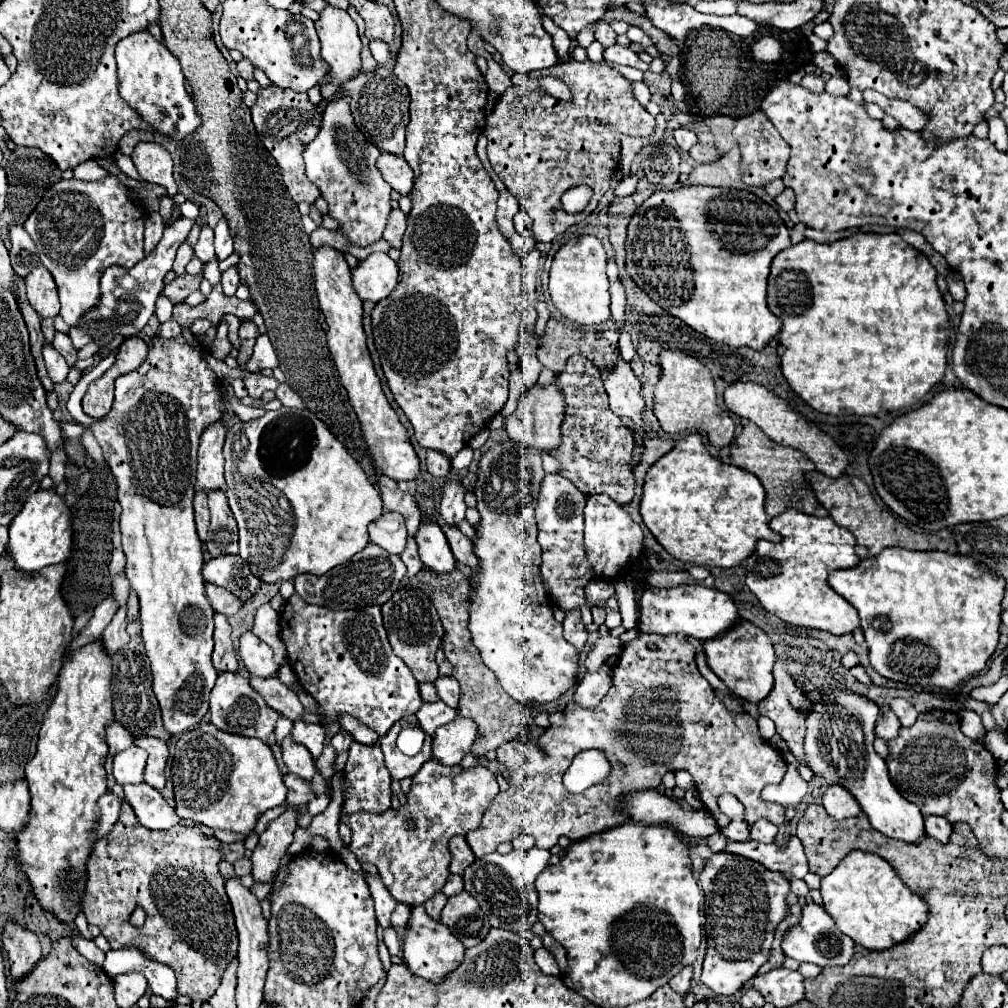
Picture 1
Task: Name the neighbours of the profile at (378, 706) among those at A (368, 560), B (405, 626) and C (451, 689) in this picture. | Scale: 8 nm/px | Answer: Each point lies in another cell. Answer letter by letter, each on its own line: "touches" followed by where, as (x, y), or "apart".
A: touches (334, 609)
B: touches (393, 650)
C: apart

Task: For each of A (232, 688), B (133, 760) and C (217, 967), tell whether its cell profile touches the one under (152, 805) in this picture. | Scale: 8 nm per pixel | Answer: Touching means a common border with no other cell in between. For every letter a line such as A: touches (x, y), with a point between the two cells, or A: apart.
A: apart
B: touches (133, 783)
C: touches (144, 825)

